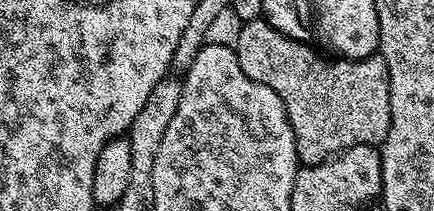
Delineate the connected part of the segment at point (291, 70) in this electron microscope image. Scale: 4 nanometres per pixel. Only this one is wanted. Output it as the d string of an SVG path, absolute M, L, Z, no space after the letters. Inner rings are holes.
M265 19L244 21L234 50L237 63L241 63L241 71L245 71L249 79L257 83L265 83L265 87L273 87L273 91L277 91L287 112L289 123L293 127L297 155L303 165L319 165L358 145L382 146L389 131L391 108L389 107L389 67L381 55L363 57L360 61L332 59L308 42L298 41L277 31Z

